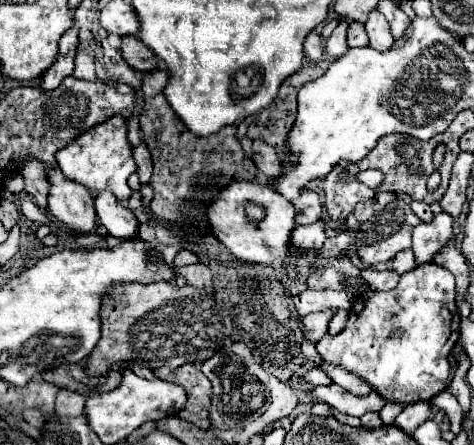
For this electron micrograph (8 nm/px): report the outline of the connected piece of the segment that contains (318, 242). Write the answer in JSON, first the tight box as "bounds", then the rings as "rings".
{"bounds":[291,220,325,254],"rings":[[[319,220],[309,226],[295,226],[291,232],[291,254],[299,254],[299,250],[319,250],[325,240],[325,220]]]}

